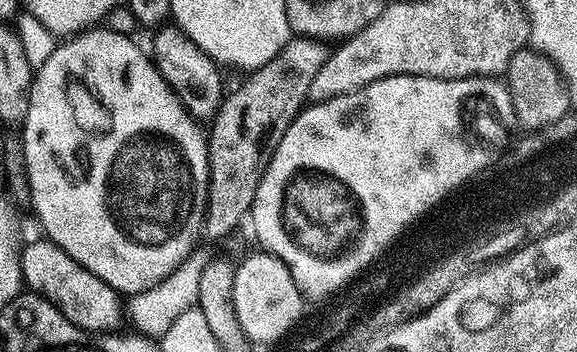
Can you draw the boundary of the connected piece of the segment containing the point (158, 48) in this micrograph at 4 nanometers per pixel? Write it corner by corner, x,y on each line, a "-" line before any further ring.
177,26
159,27
153,36
152,59
162,77
168,82
168,86
180,98
180,102
191,116
195,118
213,117
224,95
222,76
218,73
220,71
218,61
212,59
204,50
200,50
200,46
196,46
196,42
192,42
192,38
188,38
188,34
184,34

